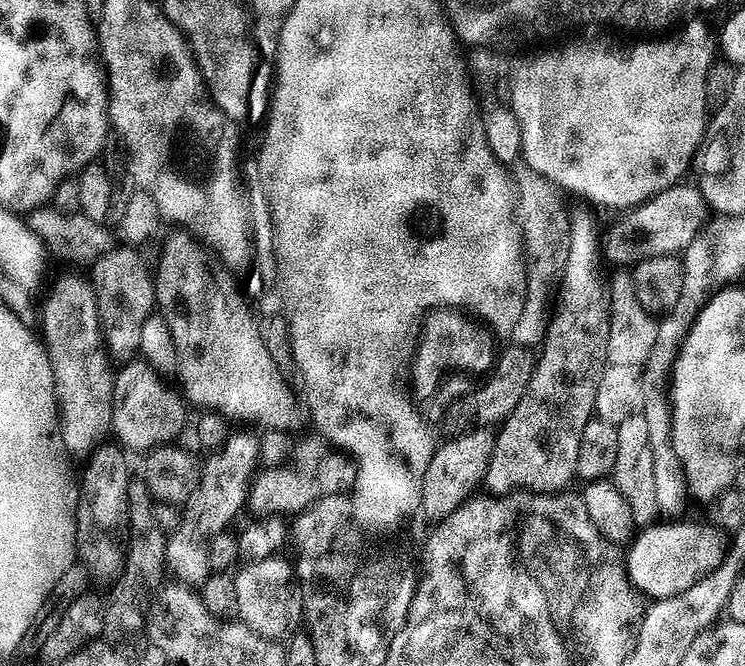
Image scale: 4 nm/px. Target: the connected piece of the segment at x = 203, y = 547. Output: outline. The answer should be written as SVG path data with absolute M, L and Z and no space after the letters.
M233 431L220 448L203 461L200 480L183 502L184 513L180 516L180 525L176 533L167 539L167 567L177 581L189 586L200 586L210 575L208 562L208 543L212 536L225 531L228 524L249 501L249 485L257 471L256 459L260 456L260 444L252 432Z

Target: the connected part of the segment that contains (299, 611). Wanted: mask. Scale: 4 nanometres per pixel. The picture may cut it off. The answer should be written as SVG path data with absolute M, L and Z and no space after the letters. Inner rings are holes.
M277 554L260 559L249 559L240 573L235 573L237 598L235 611L240 612L239 619L252 632L266 637L268 640L283 641L284 635L295 626L304 612L304 592L296 581L296 572L288 560L283 560L283 555Z

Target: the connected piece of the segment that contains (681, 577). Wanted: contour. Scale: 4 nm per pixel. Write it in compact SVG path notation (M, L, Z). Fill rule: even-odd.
M660 523L641 527L627 545L628 552L626 548L628 578L637 592L652 600L665 600L694 586L723 562L726 548L726 538L712 524Z

